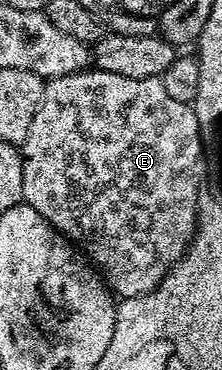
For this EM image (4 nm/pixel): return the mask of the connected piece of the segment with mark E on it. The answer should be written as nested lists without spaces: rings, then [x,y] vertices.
[[[86,69],[48,80],[43,93],[43,101],[39,105],[39,113],[35,113],[35,121],[31,121],[31,133],[27,133],[27,141],[19,150],[23,165],[22,200],[28,203],[31,209],[35,209],[35,213],[39,213],[56,231],[61,232],[70,243],[76,245],[88,256],[92,266],[105,280],[114,296],[130,299],[154,291],[161,284],[166,273],[185,256],[185,250],[189,248],[189,242],[192,241],[193,234],[197,232],[197,202],[202,189],[199,179],[193,175],[185,174],[200,159],[202,162],[202,133],[197,114],[193,112],[192,106],[183,101],[175,101],[164,89],[162,78],[119,77],[119,73]]]

